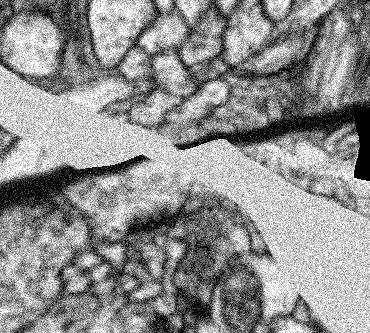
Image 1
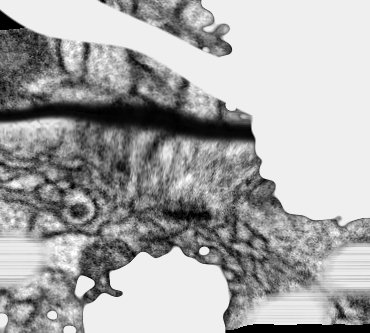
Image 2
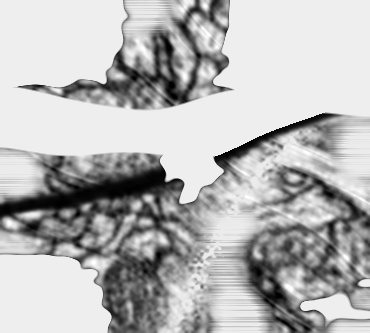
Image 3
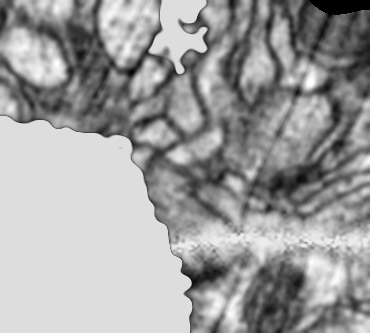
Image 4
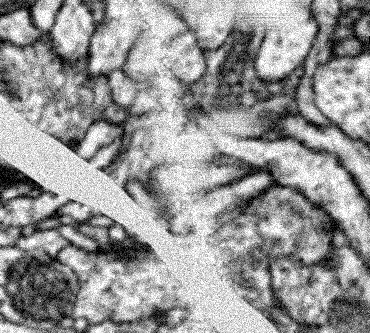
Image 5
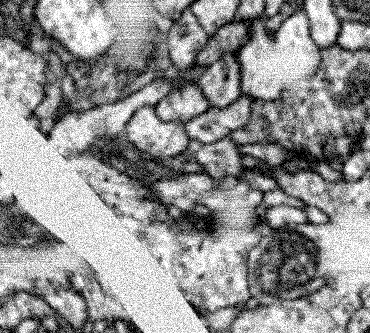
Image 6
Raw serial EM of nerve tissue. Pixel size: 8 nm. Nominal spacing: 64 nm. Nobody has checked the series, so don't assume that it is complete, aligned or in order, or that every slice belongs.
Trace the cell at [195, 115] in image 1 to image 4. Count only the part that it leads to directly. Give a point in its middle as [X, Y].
[194, 152]

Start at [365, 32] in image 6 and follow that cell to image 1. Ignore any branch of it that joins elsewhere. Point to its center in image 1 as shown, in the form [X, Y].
[272, 58]

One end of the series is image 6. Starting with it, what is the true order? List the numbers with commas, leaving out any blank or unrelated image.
6, 5, 4, 3, 2, 1

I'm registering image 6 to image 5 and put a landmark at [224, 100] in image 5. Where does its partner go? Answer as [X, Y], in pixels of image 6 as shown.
[132, 68]

